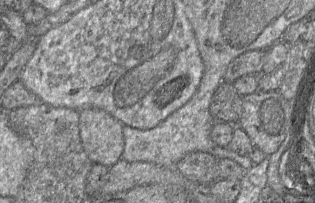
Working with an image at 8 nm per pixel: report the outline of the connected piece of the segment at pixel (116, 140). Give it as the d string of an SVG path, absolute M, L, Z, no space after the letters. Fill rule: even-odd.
M96 108L80 111L80 137L93 165L111 168L122 159L123 125L106 111Z

